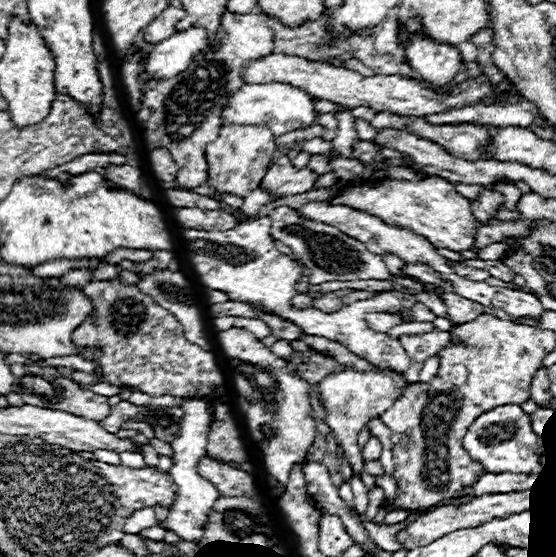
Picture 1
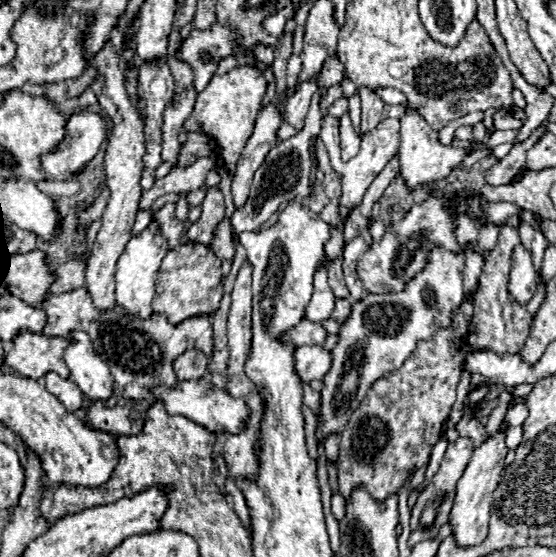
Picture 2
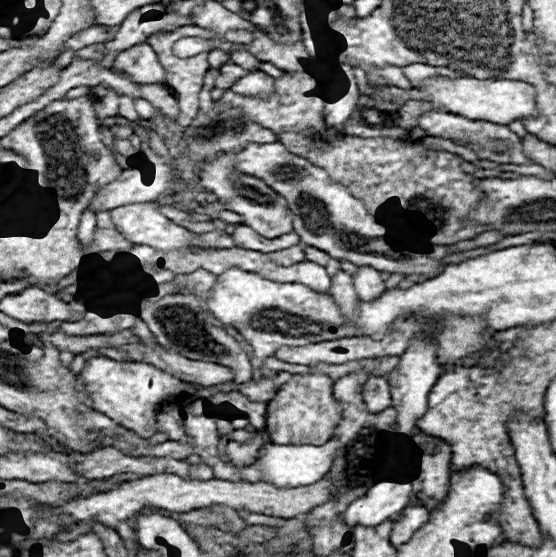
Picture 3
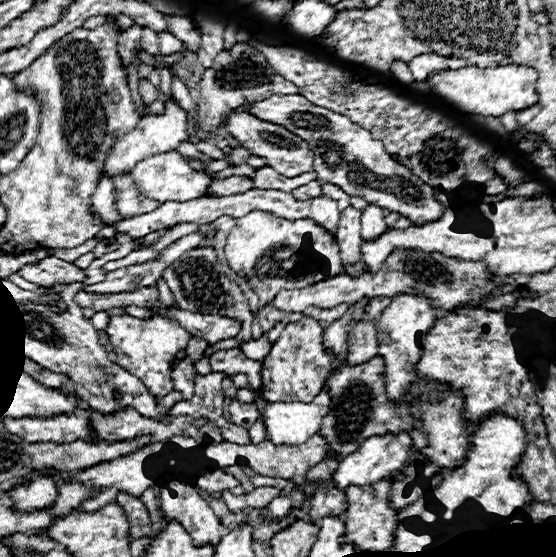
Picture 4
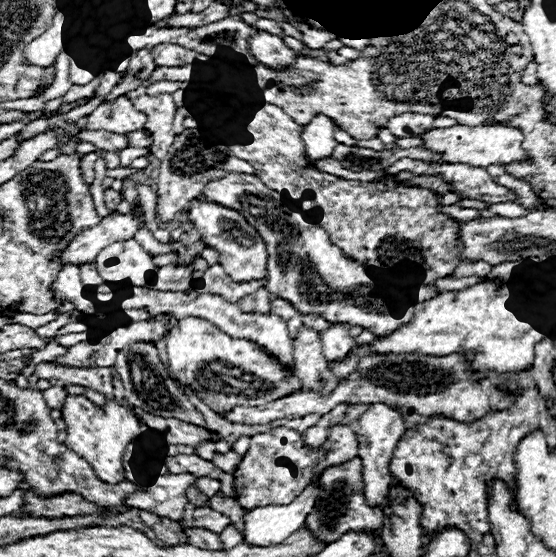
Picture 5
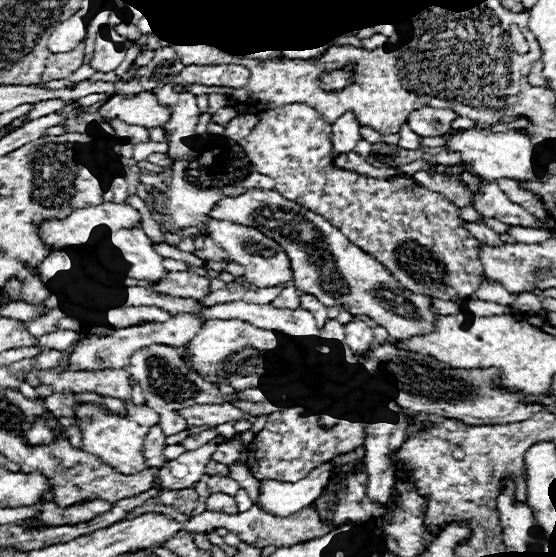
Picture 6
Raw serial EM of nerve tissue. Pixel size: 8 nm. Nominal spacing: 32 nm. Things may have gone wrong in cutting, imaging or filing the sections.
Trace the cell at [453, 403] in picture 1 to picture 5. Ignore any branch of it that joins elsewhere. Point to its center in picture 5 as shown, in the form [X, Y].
[45, 208]

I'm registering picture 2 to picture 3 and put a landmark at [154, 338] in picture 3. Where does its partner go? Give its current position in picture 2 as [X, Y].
[275, 144]

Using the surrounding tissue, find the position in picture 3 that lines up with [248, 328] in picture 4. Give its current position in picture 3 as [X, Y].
[247, 374]

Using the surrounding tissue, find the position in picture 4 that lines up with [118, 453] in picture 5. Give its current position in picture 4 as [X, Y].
[167, 363]

